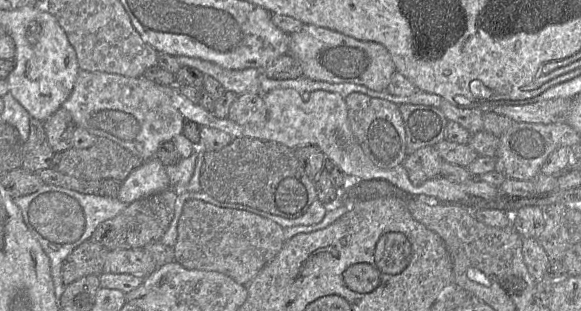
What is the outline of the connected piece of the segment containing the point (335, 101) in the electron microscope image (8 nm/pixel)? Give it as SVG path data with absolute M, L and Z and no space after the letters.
M173 86L172 101L185 119L196 122L200 126L224 131L233 139L255 138L283 144L293 150L306 145L316 146L346 175L360 179L383 179L413 196L425 195L446 204L459 204L468 197L475 197L469 196L463 185L441 176L415 185L410 181L403 164L391 169L382 169L374 165L356 141L350 128L345 99L337 93L322 90L299 93L294 89L274 89L263 95L267 108L267 121L264 125L239 125L227 117L217 118L200 105L184 97L177 86Z

